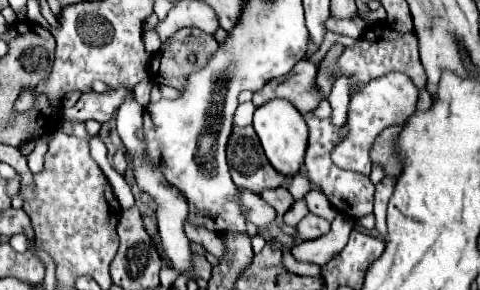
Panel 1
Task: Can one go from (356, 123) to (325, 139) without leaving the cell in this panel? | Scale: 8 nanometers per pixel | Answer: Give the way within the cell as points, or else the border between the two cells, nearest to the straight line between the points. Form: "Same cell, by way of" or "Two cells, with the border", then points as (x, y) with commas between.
Two cells, with the border (343, 127), (346, 130), (346, 134), (331, 152), (331, 160), (335, 163), (335, 166), (343, 170), (358, 172), (369, 177)

